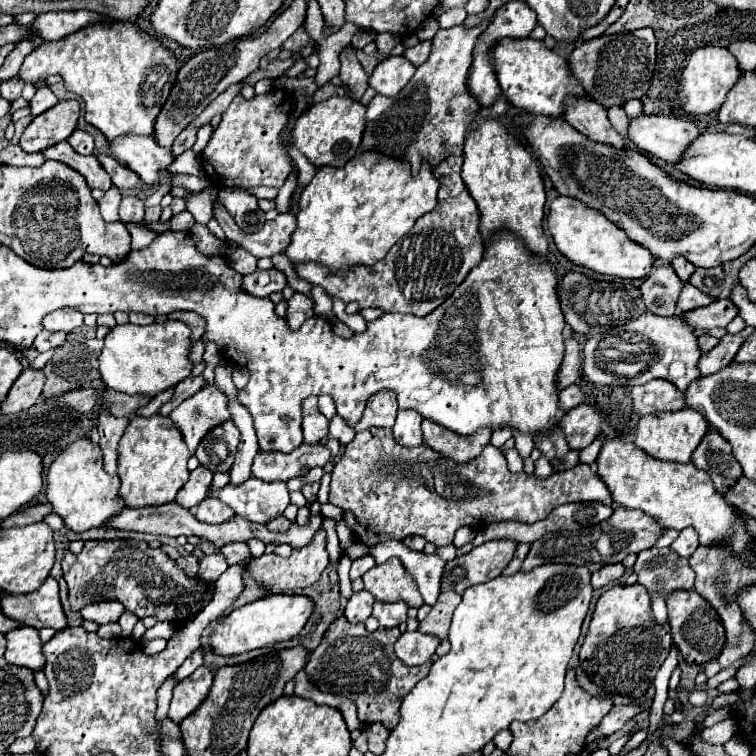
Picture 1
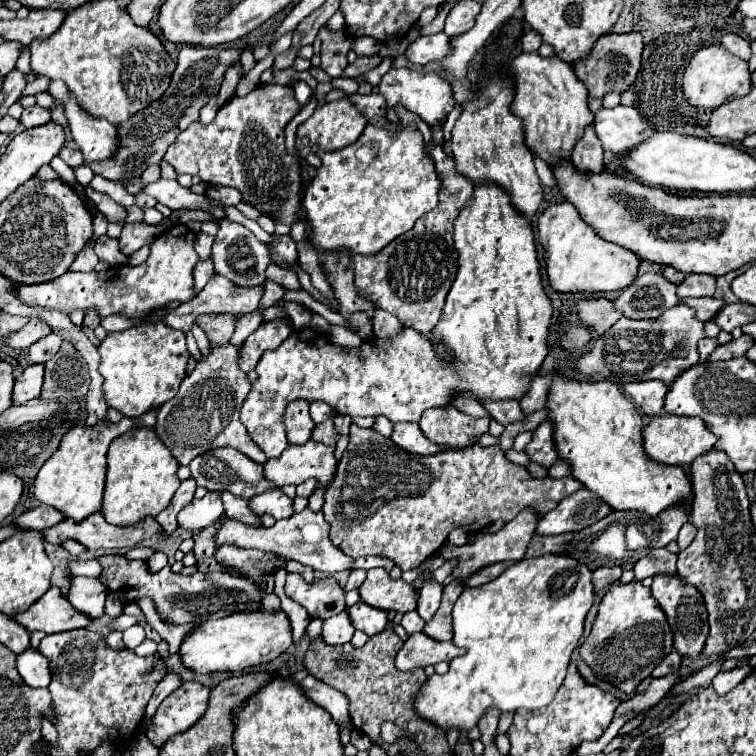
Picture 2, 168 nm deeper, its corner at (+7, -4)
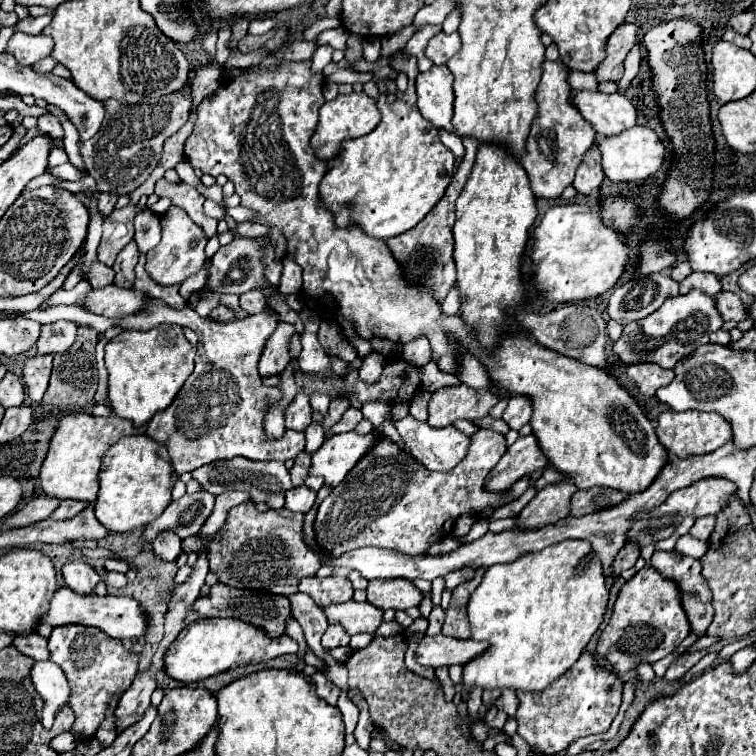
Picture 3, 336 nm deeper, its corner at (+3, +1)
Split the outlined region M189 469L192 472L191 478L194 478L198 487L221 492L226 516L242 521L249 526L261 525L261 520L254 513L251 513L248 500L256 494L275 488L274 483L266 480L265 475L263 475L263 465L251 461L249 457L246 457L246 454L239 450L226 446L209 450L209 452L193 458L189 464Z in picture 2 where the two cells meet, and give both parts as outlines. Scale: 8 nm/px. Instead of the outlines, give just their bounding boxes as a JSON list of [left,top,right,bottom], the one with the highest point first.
[[189,446,275,501],[221,490,261,526]]

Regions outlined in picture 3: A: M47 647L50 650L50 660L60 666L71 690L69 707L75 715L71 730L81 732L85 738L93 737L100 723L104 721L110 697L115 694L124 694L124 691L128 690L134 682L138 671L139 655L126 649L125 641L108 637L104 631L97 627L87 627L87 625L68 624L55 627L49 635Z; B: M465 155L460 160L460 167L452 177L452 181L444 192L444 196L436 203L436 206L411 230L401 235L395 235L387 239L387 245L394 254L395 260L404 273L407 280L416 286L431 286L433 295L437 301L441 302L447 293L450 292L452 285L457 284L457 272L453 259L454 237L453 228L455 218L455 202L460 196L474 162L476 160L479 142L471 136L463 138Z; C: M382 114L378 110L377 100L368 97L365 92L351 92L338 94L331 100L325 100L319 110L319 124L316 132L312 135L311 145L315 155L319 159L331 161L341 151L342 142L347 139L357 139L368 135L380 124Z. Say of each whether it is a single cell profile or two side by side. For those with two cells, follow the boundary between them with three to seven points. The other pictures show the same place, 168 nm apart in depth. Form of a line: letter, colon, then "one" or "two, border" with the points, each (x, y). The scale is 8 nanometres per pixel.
A: one
B: one
C: one

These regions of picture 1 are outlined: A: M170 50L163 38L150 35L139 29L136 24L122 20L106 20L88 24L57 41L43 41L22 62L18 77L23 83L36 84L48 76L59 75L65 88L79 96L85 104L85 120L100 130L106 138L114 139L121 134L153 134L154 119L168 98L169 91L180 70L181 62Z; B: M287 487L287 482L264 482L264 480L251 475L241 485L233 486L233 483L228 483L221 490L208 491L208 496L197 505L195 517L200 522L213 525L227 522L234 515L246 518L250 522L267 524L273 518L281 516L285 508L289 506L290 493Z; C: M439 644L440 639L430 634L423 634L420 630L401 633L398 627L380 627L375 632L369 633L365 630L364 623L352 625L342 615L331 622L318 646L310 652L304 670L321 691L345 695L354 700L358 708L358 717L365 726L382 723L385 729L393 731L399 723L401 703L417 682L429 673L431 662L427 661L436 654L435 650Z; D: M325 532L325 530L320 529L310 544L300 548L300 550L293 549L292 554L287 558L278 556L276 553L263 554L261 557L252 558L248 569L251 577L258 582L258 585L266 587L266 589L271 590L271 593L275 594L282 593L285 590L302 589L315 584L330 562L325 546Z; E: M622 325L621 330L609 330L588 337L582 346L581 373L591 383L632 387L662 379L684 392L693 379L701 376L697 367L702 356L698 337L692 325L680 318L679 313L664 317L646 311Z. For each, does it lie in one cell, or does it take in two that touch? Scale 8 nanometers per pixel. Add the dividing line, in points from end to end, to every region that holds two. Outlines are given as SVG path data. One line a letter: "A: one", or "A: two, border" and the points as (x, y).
A: one
B: two, border (208, 496), (218, 497), (232, 509), (234, 514)
C: two, border (402, 633), (393, 645), (394, 653), (410, 666), (427, 662)
D: one
E: one

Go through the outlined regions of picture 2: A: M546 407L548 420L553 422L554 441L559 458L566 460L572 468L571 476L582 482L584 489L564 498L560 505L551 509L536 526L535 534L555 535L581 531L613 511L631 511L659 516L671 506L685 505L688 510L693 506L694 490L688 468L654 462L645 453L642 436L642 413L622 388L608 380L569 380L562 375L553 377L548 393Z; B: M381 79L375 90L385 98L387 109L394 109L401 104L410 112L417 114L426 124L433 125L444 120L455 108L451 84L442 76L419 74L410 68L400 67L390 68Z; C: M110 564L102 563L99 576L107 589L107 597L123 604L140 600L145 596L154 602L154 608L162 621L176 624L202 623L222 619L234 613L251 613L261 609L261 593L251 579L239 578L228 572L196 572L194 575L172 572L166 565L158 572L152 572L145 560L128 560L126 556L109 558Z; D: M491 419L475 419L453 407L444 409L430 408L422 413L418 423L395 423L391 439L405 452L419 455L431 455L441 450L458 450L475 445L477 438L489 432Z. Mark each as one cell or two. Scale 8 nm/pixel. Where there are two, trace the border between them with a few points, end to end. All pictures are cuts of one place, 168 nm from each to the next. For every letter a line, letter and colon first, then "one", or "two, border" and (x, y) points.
A: two, border (584, 487), (593, 491), (612, 511)
B: one
C: one
D: two, border (417, 423), (419, 429), (430, 440), (444, 448)

